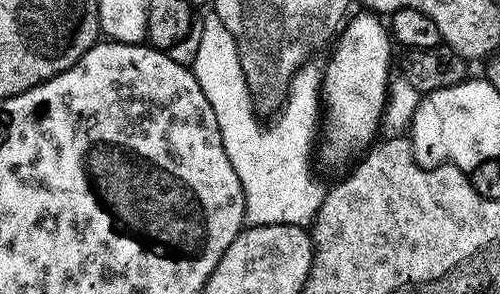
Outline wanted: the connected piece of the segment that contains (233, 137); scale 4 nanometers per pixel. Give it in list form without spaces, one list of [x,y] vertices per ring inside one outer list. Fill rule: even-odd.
[[[209,16],[202,22],[202,35],[198,38],[198,47],[194,50],[194,62],[192,61],[192,69],[196,80],[200,84],[200,88],[204,92],[204,96],[208,96],[208,104],[212,104],[212,112],[216,112],[216,124],[220,128],[220,140],[224,140],[224,152],[228,152],[228,160],[232,160],[232,168],[236,168],[236,176],[242,185],[244,192],[244,204],[246,205],[246,222],[251,226],[267,226],[268,224],[288,224],[289,226],[300,226],[303,228],[309,227],[313,223],[314,218],[318,214],[320,204],[324,200],[327,192],[325,185],[321,186],[318,183],[318,178],[314,175],[314,170],[310,167],[310,157],[315,157],[316,154],[316,135],[320,130],[320,91],[322,88],[322,70],[319,67],[310,66],[311,64],[303,64],[295,71],[294,77],[291,78],[288,89],[285,91],[286,96],[286,111],[275,120],[271,126],[261,126],[258,123],[258,118],[254,115],[254,102],[252,91],[249,84],[246,82],[246,77],[240,66],[240,56],[236,48],[236,40],[232,36],[232,32],[228,32],[228,28],[224,28],[224,24],[216,16]]]

